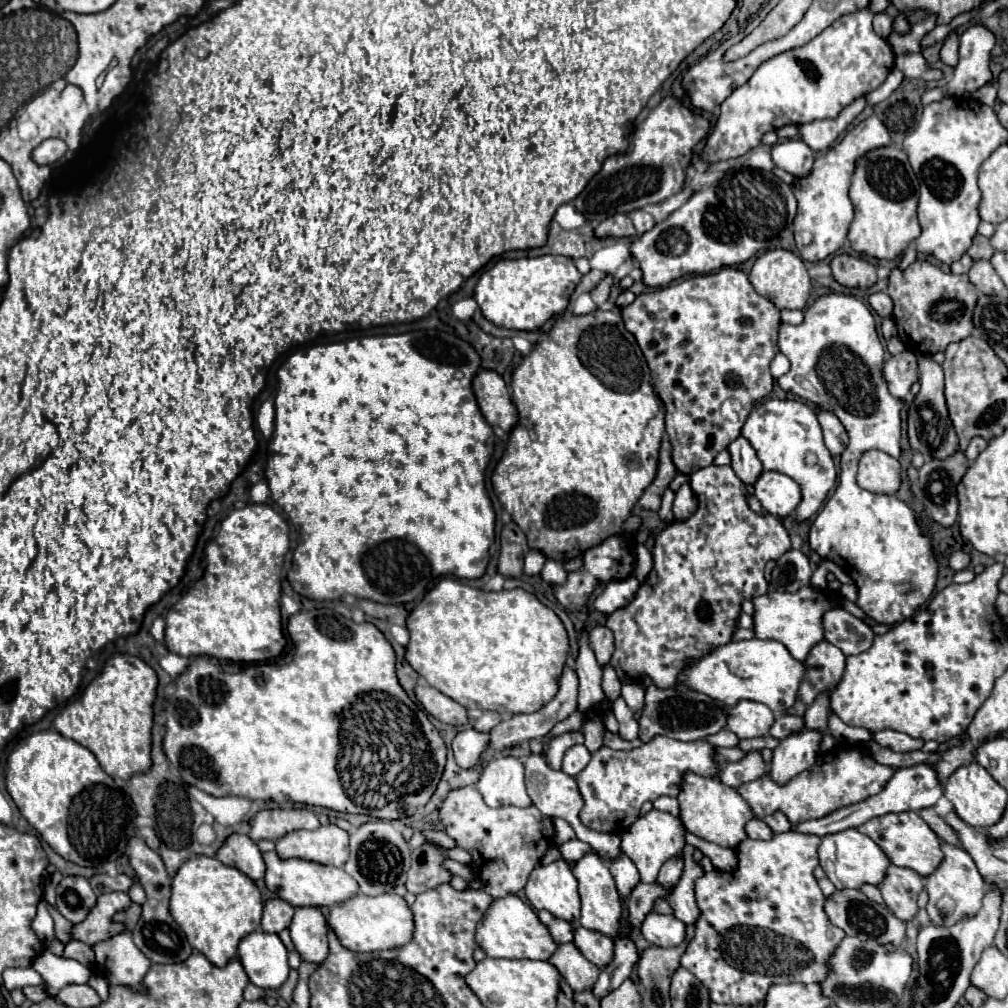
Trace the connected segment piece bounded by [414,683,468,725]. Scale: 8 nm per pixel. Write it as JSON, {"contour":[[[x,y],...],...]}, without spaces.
{"contour":[[[420,683],[414,687],[414,693],[416,699],[422,703],[422,707],[426,709],[426,713],[436,717],[438,721],[448,725],[464,725],[468,721],[466,709],[460,703],[446,697],[444,693],[440,693],[438,689]]]}

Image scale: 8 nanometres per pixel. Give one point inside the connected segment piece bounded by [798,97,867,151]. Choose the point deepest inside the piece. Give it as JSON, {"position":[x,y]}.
{"position":[819,135]}

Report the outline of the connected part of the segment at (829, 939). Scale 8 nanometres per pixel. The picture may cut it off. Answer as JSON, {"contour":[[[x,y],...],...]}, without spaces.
{"contour":[[[796,831],[778,833],[770,841],[744,839],[740,843],[740,869],[734,871],[710,871],[696,879],[696,905],[700,917],[696,919],[694,939],[688,943],[680,965],[696,975],[708,989],[714,1003],[756,1005],[764,999],[766,989],[774,983],[816,983],[826,977],[826,957],[842,941],[844,931],[834,927],[824,913],[824,895],[812,875],[818,865],[820,837],[804,835]]]}

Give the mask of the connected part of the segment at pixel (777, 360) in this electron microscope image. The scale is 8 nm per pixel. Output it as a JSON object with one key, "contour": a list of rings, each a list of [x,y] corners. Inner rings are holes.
{"contour":[[[776,353],[776,357],[774,357],[774,359],[772,359],[772,363],[770,363],[772,377],[774,377],[774,379],[778,379],[778,377],[782,377],[788,369],[790,369],[790,361],[788,361],[788,357],[786,357],[784,353]]]}

